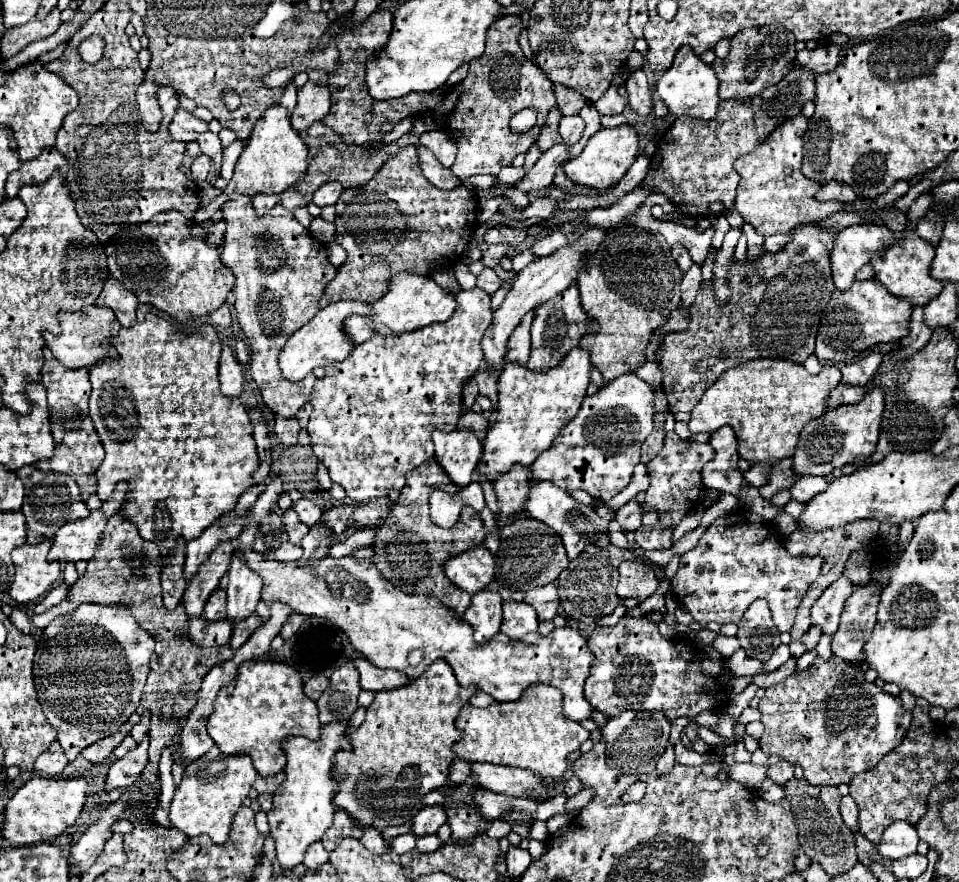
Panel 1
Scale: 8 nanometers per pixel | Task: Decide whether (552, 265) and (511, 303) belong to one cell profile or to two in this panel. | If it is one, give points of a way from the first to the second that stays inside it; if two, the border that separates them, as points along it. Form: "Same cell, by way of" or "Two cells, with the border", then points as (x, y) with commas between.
Same cell, by way of (532, 285)

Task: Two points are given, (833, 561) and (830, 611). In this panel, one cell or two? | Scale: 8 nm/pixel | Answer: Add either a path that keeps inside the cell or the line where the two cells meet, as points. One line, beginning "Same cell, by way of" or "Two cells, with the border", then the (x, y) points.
Two cells, with the border (812, 625), (812, 605), (844, 572)

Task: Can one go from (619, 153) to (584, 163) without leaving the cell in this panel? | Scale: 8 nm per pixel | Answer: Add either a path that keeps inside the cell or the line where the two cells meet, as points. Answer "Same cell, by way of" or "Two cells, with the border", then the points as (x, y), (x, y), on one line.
Same cell, by way of (600, 145)

